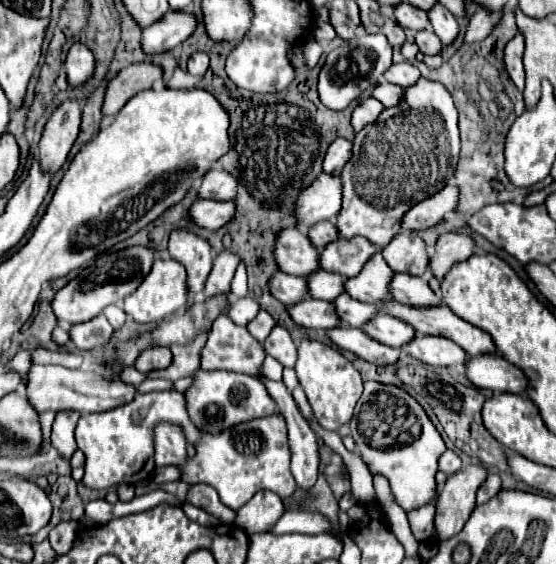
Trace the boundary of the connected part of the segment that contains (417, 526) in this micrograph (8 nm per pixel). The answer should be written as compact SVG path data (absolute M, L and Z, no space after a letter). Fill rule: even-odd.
M439 491L435 493L435 497L427 505L407 513L413 537L419 543L429 543L431 541L431 535L433 535L433 529L435 529L435 503L437 503L437 495L439 495Z

